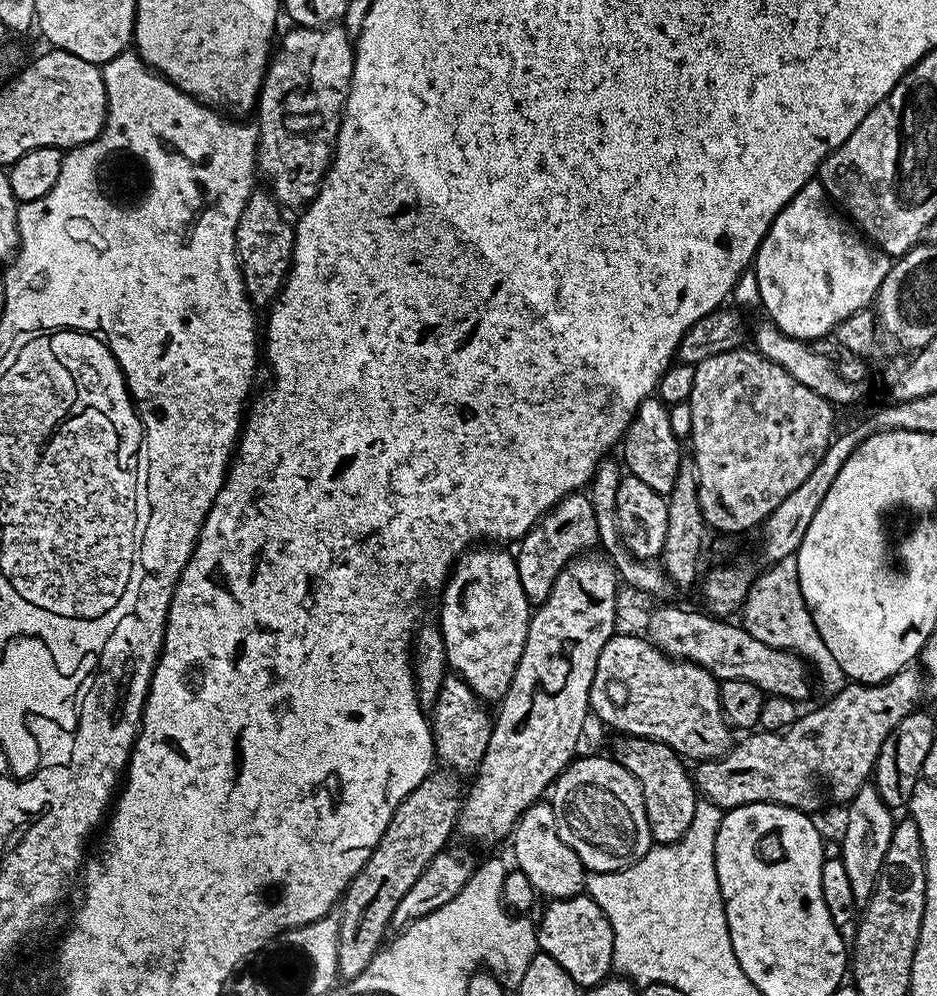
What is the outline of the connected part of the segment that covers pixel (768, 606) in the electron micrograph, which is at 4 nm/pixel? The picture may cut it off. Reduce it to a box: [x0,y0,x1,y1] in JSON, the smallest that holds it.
[742,556,846,693]

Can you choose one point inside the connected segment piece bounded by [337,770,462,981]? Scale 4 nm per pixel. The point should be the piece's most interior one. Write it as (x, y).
(420, 828)

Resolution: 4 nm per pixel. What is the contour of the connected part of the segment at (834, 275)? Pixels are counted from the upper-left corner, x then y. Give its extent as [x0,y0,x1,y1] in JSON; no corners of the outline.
[754,182,893,340]

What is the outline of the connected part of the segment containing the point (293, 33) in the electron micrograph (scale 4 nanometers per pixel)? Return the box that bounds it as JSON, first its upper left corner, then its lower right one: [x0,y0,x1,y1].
[258,26,354,209]

